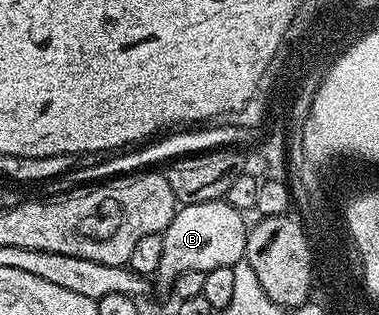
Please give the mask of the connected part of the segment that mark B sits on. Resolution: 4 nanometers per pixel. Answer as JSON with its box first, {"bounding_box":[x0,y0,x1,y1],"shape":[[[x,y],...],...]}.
{"bounding_box":[157,198,248,285],"shape":[[[225,198],[179,206],[162,235],[164,254],[160,257],[157,282],[170,285],[180,273],[208,272],[243,262],[248,234],[246,219],[247,216],[227,203]]]}

